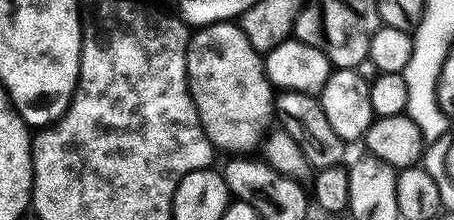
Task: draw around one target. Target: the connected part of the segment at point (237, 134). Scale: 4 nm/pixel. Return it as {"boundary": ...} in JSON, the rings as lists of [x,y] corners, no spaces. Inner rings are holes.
{"boundary":[[[216,21],[212,25],[197,28],[188,39],[188,90],[194,99],[198,119],[202,123],[208,141],[217,150],[225,149],[228,155],[244,155],[257,148],[262,136],[274,119],[274,87],[264,70],[264,58],[246,39],[239,24],[232,21]]]}

